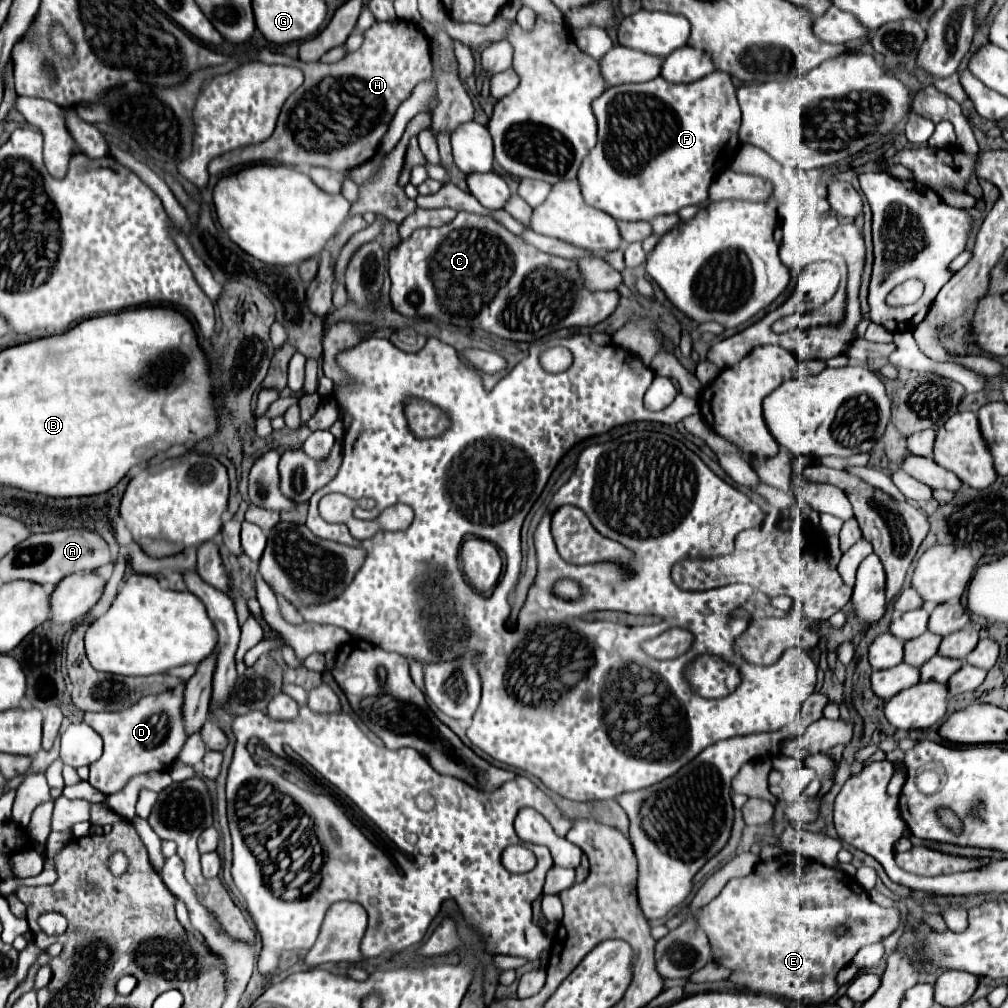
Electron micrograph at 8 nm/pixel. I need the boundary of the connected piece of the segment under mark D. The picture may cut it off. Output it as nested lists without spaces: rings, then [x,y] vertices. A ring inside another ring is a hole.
[[[177,684],[173,690],[143,696],[137,704],[119,712],[87,712],[85,724],[103,738],[103,756],[89,766],[89,784],[109,796],[137,774],[167,770],[189,738],[183,726],[183,692],[185,684]]]

